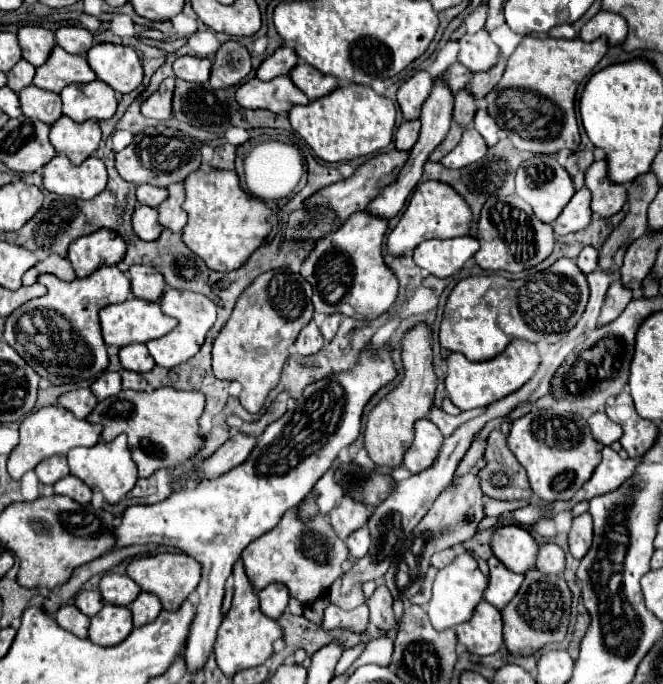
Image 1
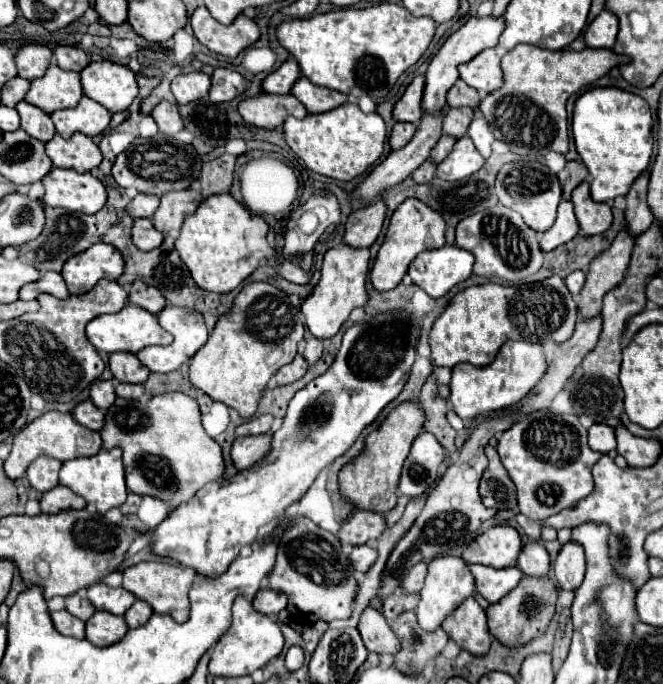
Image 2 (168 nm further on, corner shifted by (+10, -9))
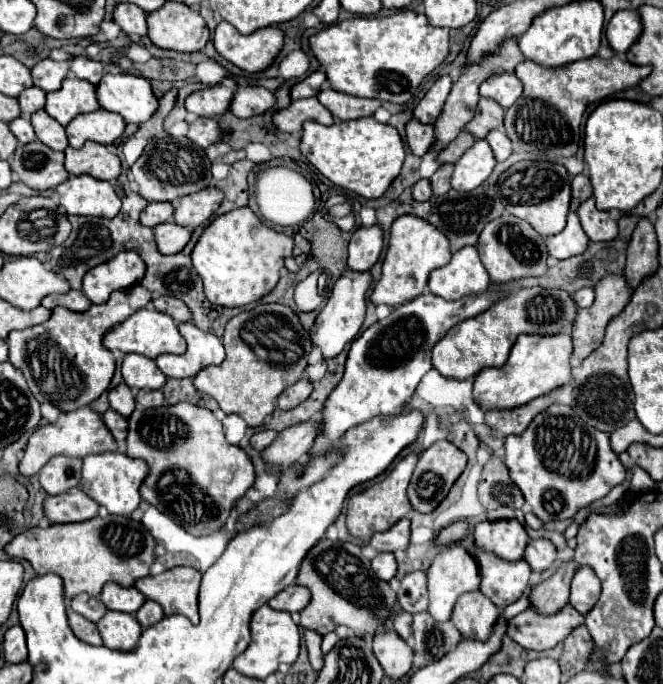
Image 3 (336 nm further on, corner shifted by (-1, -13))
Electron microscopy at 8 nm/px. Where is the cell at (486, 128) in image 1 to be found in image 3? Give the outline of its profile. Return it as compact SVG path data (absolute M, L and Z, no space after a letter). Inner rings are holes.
M494 129L494 131L490 131L486 139L488 139L488 143L490 143L492 151L494 151L496 161L504 161L504 159L510 157L510 153L512 153L512 141L510 141L508 135L504 133L504 129Z

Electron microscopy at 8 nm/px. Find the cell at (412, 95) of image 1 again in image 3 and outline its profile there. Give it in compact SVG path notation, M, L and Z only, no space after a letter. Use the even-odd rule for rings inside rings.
M450 75L440 77L432 85L432 89L424 95L424 99L416 105L414 117L418 121L422 121L422 123L436 123L440 113L442 113L442 109L444 109L444 101L446 101L450 89L452 89L452 77Z

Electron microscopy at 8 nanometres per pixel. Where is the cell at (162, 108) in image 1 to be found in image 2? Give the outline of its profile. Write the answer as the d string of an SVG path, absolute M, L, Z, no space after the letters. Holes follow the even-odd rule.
M161 101L161 103L153 109L151 117L155 119L155 123L159 125L159 131L161 131L163 135L173 135L173 133L177 133L177 131L183 129L183 121L181 121L181 115L179 115L175 103Z

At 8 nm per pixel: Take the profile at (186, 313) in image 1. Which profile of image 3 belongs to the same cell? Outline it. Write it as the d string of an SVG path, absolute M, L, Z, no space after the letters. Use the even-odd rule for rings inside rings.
M180 323L180 335L186 339L188 349L184 355L160 355L156 365L166 377L184 379L194 377L200 369L210 365L220 365L224 361L224 347L222 341L212 335L200 331L194 323Z

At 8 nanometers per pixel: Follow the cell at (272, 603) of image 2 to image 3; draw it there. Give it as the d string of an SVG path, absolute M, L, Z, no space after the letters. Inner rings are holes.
M290 585L284 591L280 591L276 597L272 597L268 605L278 611L294 613L294 611L302 611L308 605L308 601L310 601L310 591L306 587Z

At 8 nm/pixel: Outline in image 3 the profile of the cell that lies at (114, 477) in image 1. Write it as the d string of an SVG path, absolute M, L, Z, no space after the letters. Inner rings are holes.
M108 451L100 455L84 457L82 467L82 491L94 501L104 505L112 515L130 515L140 505L140 485L148 477L148 463L142 459L132 459L120 451Z

